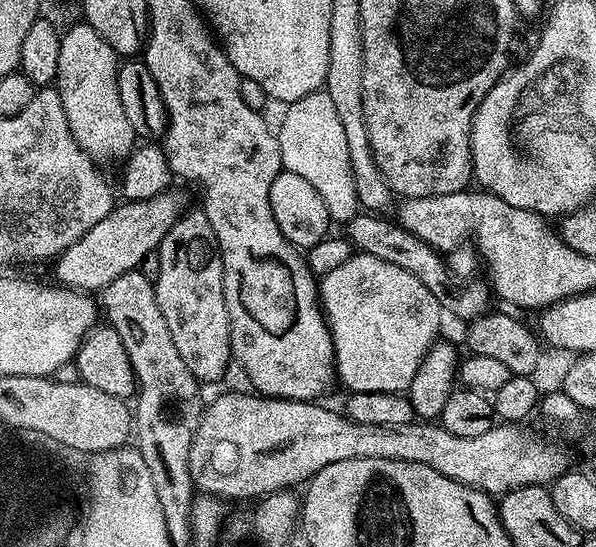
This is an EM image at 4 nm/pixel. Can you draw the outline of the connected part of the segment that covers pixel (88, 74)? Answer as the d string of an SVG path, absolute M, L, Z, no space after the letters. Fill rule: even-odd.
M78 21L74 27L64 28L59 45L55 86L61 98L63 113L67 119L71 137L75 137L78 145L101 165L106 165L105 163L111 162L112 159L125 160L135 146L135 136L131 124L127 122L127 113L123 113L123 101L119 101L118 66L117 52L111 49L111 45L107 45L107 41L103 41L103 37L99 37L99 33L95 33L95 29L91 29L89 23Z

